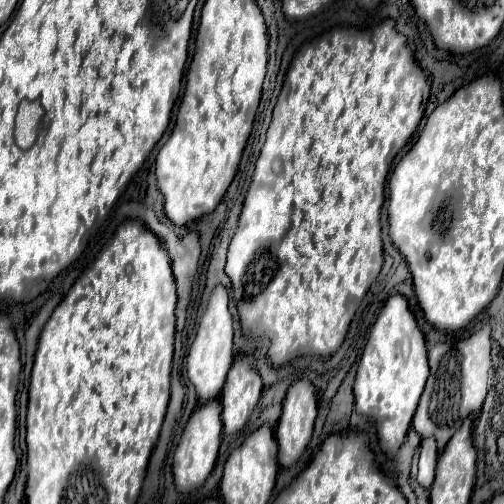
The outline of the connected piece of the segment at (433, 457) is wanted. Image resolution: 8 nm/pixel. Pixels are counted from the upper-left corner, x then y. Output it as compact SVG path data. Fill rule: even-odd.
M424 439L420 445L420 463L418 463L418 483L424 489L432 487L434 481L434 471L436 471L436 461L438 461L438 451L434 439Z

